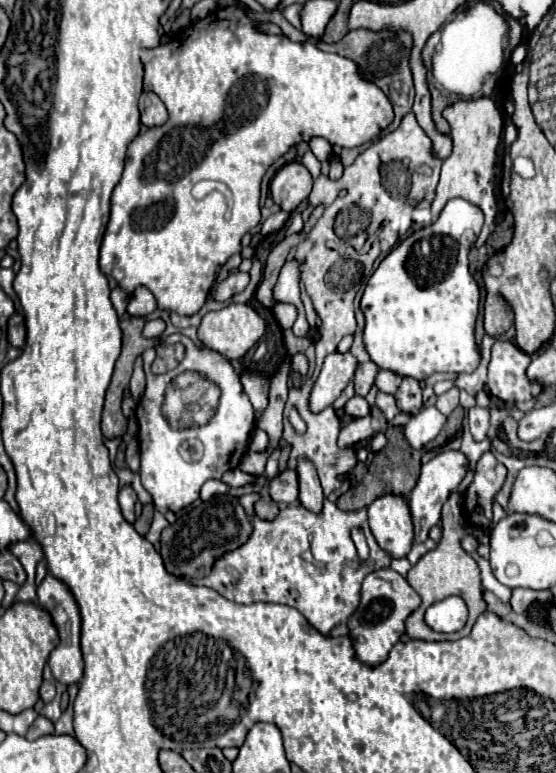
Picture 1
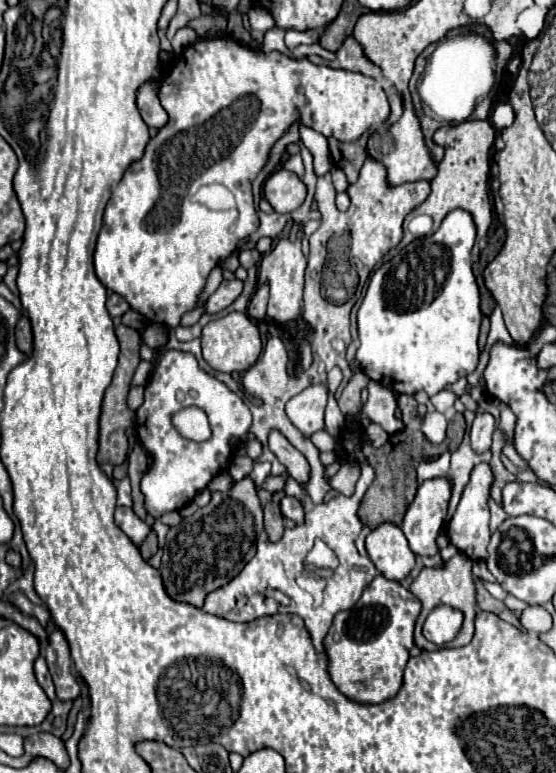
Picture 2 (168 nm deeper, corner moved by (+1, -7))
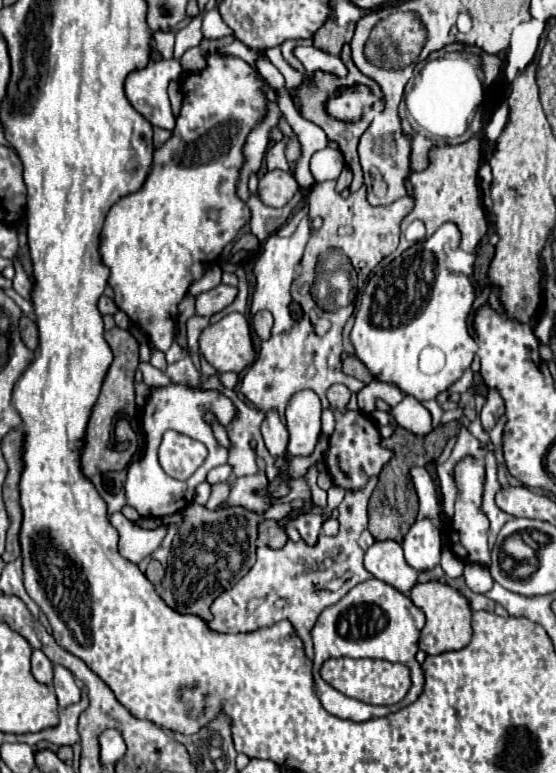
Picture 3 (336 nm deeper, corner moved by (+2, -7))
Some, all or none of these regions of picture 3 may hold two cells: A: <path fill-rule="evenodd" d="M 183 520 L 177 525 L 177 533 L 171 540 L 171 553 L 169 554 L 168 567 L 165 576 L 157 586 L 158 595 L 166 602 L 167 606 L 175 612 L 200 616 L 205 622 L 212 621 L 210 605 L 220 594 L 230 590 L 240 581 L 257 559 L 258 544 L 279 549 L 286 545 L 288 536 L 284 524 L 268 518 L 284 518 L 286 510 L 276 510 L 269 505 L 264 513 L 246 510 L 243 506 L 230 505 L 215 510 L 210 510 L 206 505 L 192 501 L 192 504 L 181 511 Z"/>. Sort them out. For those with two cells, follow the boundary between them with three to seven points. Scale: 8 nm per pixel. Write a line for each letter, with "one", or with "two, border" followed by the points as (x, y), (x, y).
A: two, border (269, 519), (266, 519), (257, 529), (258, 543)

